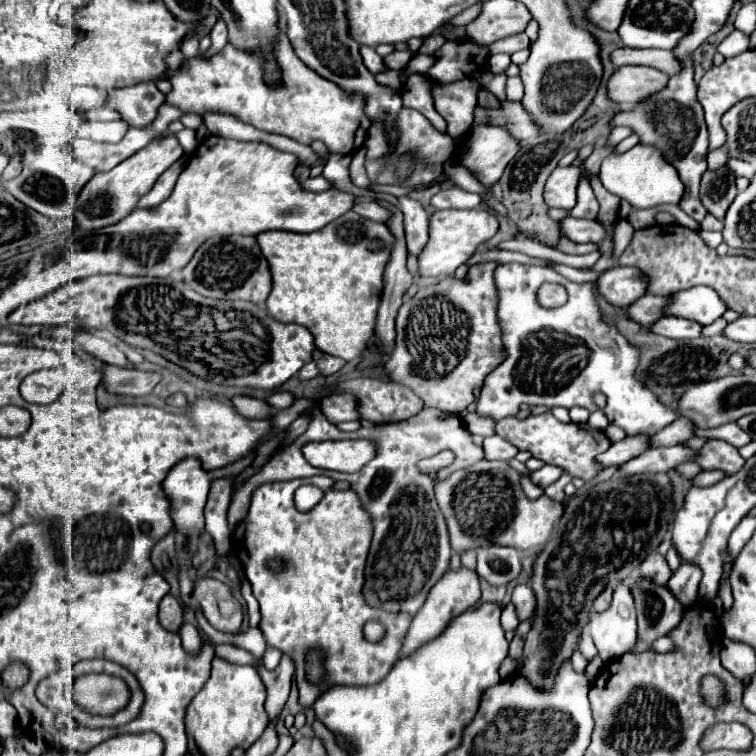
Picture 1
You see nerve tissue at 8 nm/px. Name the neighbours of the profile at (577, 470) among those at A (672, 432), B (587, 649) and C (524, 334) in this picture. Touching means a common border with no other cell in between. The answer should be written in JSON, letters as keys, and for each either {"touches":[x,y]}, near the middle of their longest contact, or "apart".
{"A":"apart","B":"apart","C":{"touches":[505,417]}}

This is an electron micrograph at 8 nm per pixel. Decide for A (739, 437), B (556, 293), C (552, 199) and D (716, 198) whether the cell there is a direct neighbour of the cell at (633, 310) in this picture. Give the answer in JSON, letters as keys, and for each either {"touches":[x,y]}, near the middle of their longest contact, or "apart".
{"A":"apart","B":"apart","C":"apart","D":"apart"}

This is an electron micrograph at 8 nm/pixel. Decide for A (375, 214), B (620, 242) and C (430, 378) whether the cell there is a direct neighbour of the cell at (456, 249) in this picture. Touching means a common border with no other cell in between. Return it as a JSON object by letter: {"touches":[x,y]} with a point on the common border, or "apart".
{"A":"apart","B":"apart","C":{"touches":[443,276]}}

